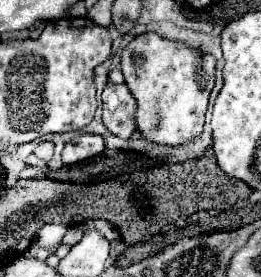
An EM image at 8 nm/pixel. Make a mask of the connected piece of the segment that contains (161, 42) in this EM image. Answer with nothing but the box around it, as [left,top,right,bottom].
[121,33,215,145]

